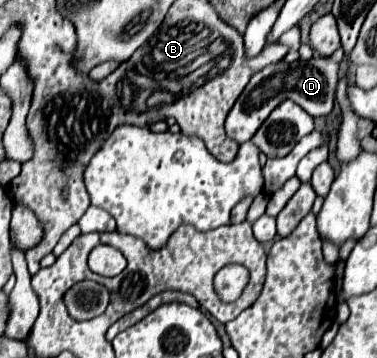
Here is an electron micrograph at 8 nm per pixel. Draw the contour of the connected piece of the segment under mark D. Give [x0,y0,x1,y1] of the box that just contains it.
[226,49,342,143]

